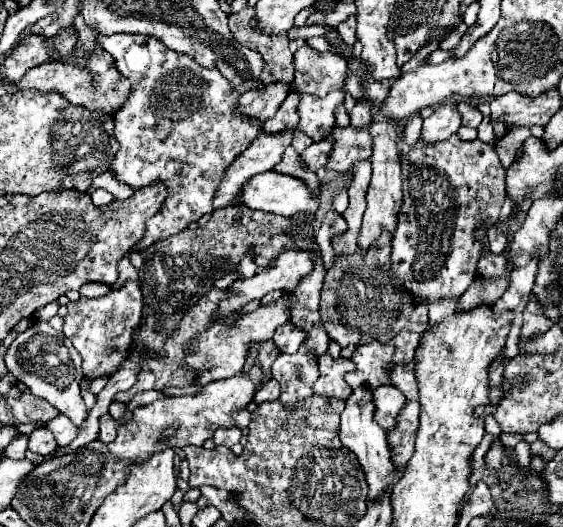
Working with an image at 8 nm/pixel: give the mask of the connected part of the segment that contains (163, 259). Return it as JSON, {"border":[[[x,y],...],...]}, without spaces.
{"border":[[[230,206],[230,208],[218,208],[208,220],[208,224],[198,226],[196,230],[186,228],[166,240],[158,240],[158,244],[152,244],[150,248],[142,248],[138,252],[132,250],[128,258],[140,274],[140,288],[144,294],[144,304],[148,306],[146,322],[142,322],[138,330],[132,350],[128,352],[128,360],[118,368],[118,372],[110,376],[108,384],[98,394],[98,402],[88,412],[86,420],[82,422],[82,428],[78,428],[74,444],[70,444],[70,448],[56,448],[54,456],[74,452],[76,448],[96,440],[100,418],[108,414],[108,406],[114,402],[114,396],[118,392],[130,390],[138,382],[138,368],[142,368],[142,360],[146,356],[154,356],[154,352],[162,352],[162,340],[166,340],[166,336],[170,336],[174,328],[178,328],[182,316],[186,314],[186,308],[194,306],[196,300],[202,298],[214,286],[220,274],[238,270],[240,260],[246,256],[248,250],[252,250],[256,266],[266,268],[294,240],[290,234],[284,232],[284,228],[290,226],[292,218],[262,210],[248,210],[246,206]]]}

